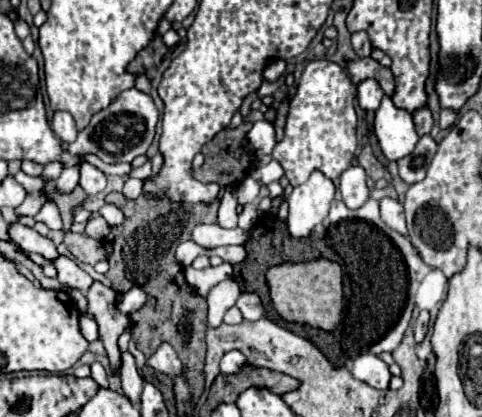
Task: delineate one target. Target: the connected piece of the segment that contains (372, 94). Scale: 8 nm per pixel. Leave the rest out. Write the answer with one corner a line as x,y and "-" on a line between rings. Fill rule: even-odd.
364,80
358,86
358,104
362,110
376,112
382,98
384,98
384,90
380,88
380,84
376,80

